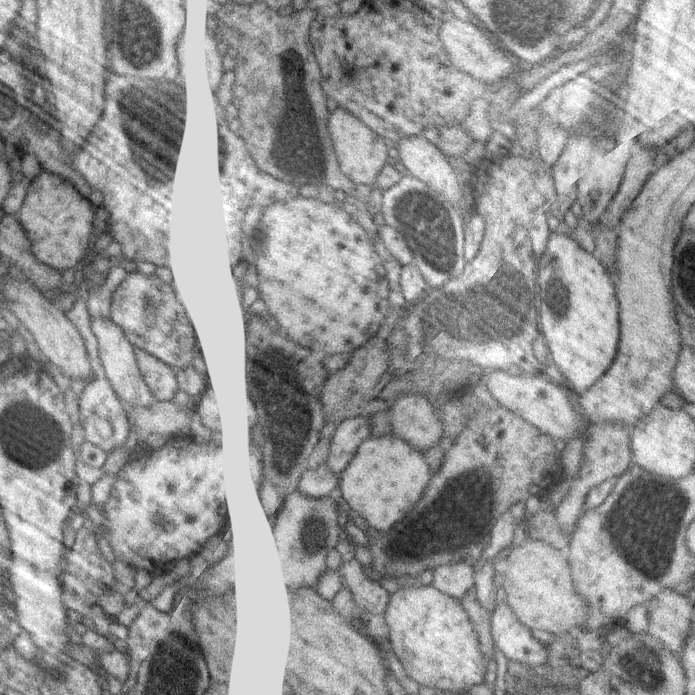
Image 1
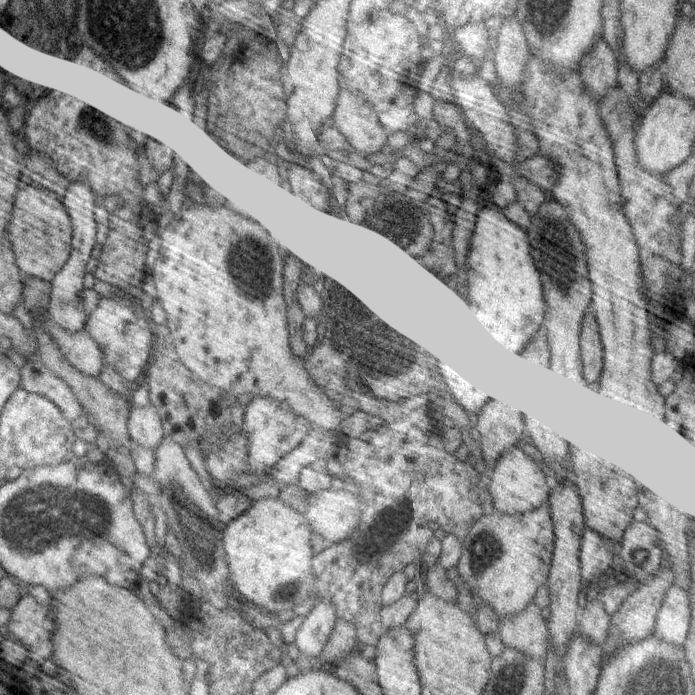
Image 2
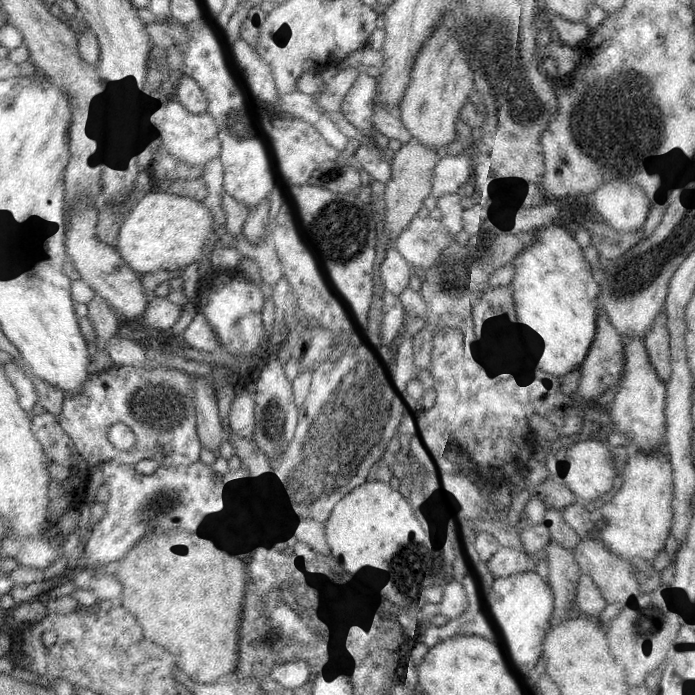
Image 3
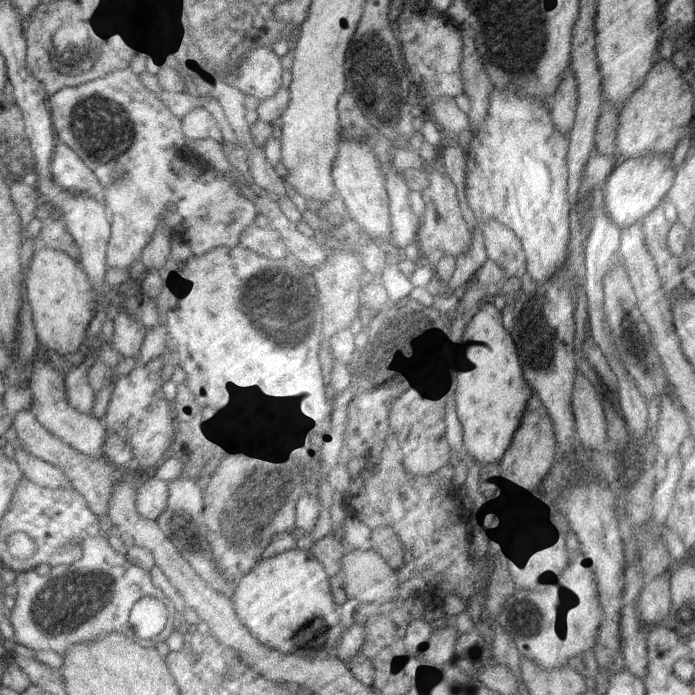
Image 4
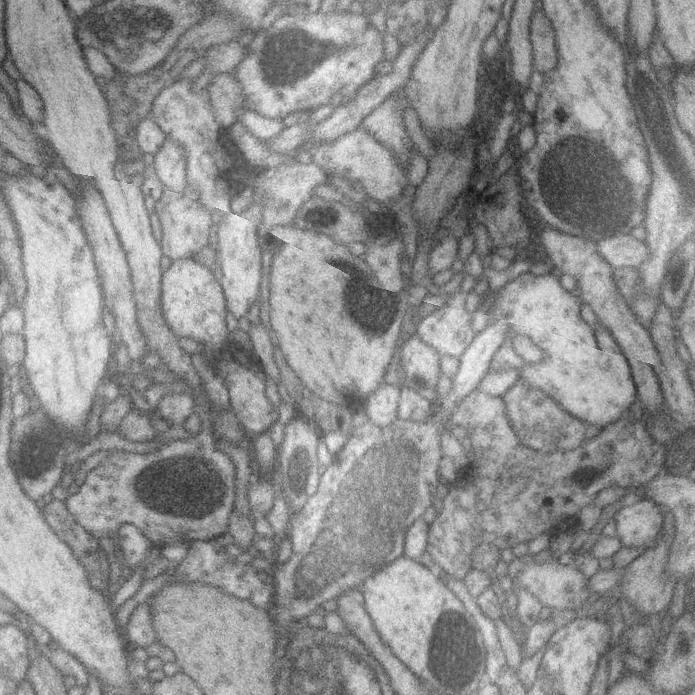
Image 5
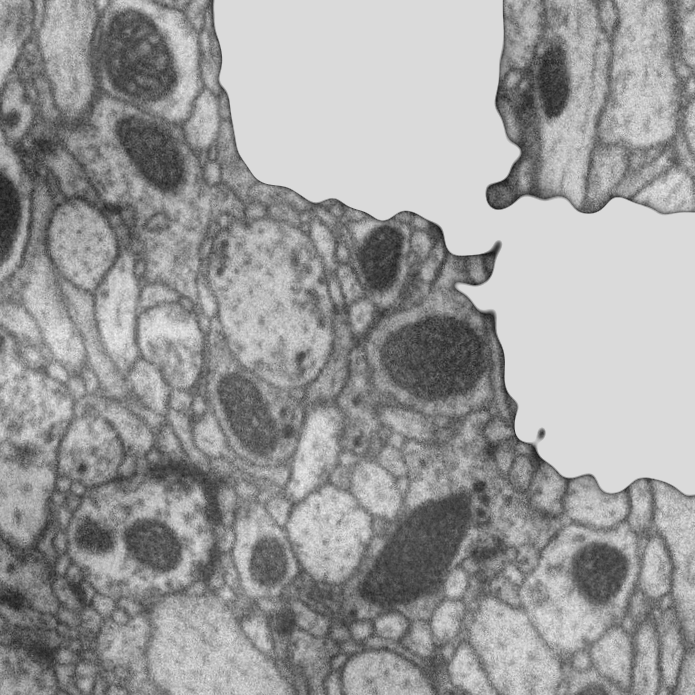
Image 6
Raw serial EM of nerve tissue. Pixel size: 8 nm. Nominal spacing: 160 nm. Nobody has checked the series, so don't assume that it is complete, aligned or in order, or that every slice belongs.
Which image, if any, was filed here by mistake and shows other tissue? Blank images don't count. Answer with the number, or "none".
none

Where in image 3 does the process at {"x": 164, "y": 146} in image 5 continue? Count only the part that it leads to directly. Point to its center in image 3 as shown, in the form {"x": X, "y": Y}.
{"x": 189, "y": 135}

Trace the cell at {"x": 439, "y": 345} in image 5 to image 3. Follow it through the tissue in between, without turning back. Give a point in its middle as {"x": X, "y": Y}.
{"x": 419, "y": 243}

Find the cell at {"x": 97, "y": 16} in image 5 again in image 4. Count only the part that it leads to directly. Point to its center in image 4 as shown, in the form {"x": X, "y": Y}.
{"x": 75, "y": 41}

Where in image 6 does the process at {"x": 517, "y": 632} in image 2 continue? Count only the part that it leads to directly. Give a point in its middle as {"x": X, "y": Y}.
{"x": 611, "y": 654}

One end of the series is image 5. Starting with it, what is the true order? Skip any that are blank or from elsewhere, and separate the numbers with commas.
5, 3, 4, 2, 6, 1

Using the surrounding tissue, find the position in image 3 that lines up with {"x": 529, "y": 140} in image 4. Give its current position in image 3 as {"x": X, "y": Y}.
{"x": 667, "y": 72}

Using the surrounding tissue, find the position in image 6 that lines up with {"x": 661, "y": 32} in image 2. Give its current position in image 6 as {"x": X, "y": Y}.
{"x": 669, "y": 84}

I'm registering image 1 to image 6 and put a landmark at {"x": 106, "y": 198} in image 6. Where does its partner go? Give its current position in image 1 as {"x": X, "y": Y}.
{"x": 90, "y": 177}

